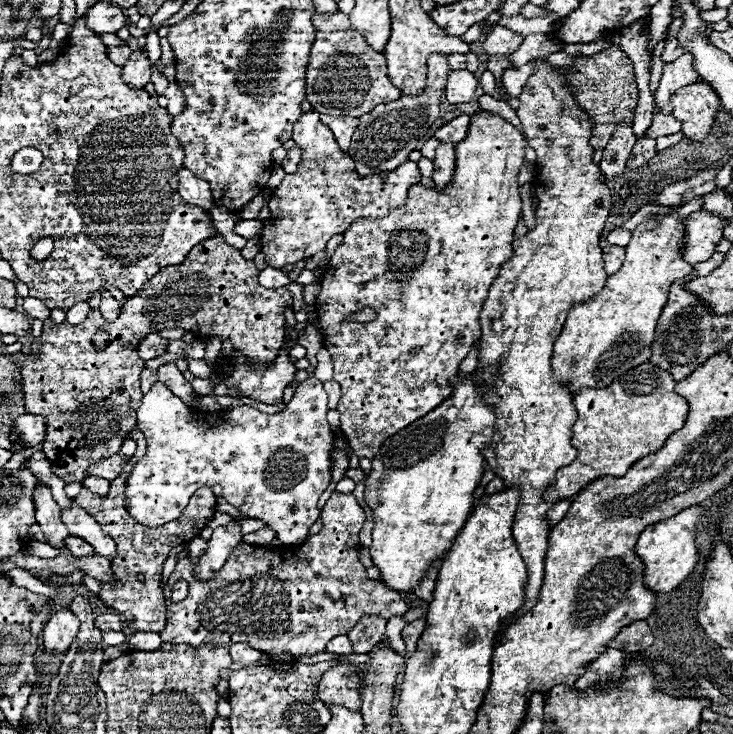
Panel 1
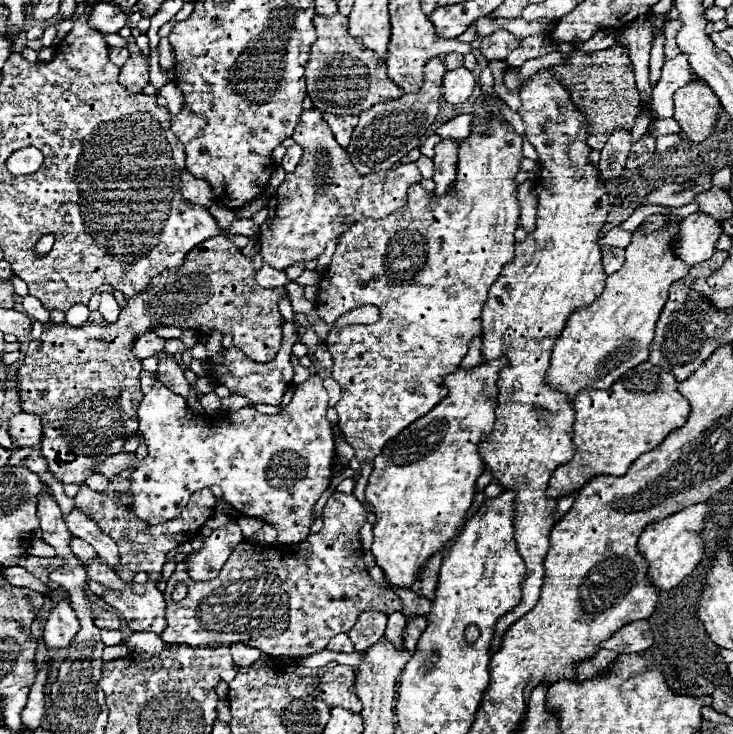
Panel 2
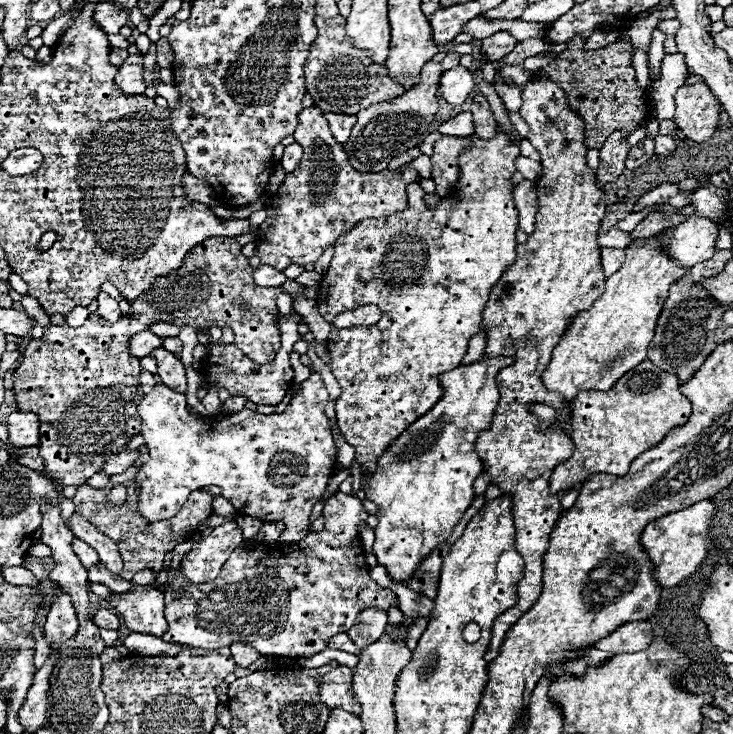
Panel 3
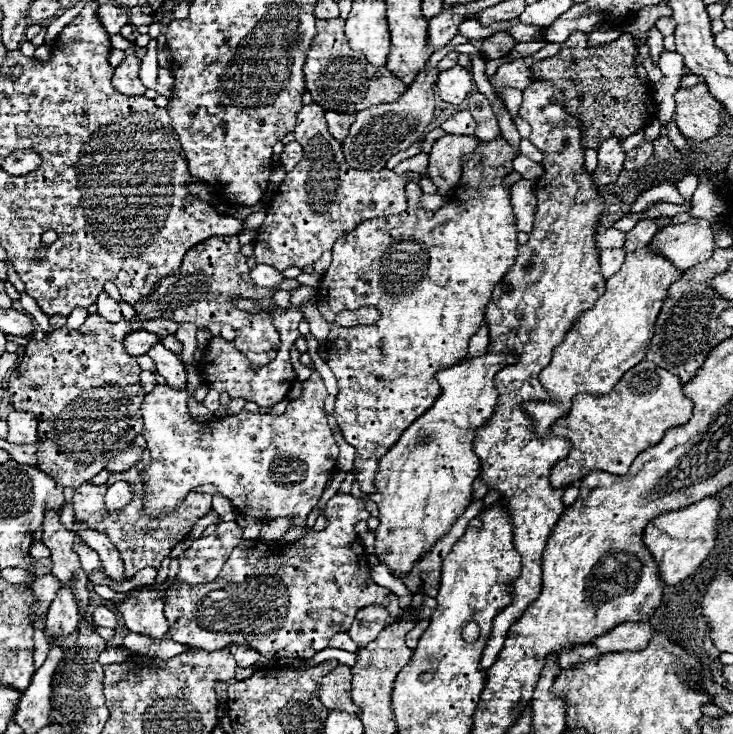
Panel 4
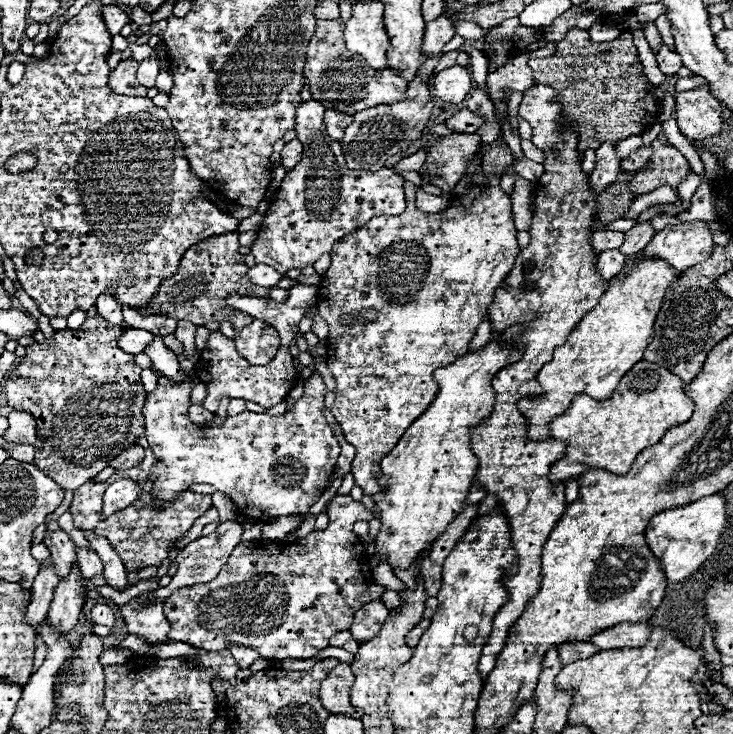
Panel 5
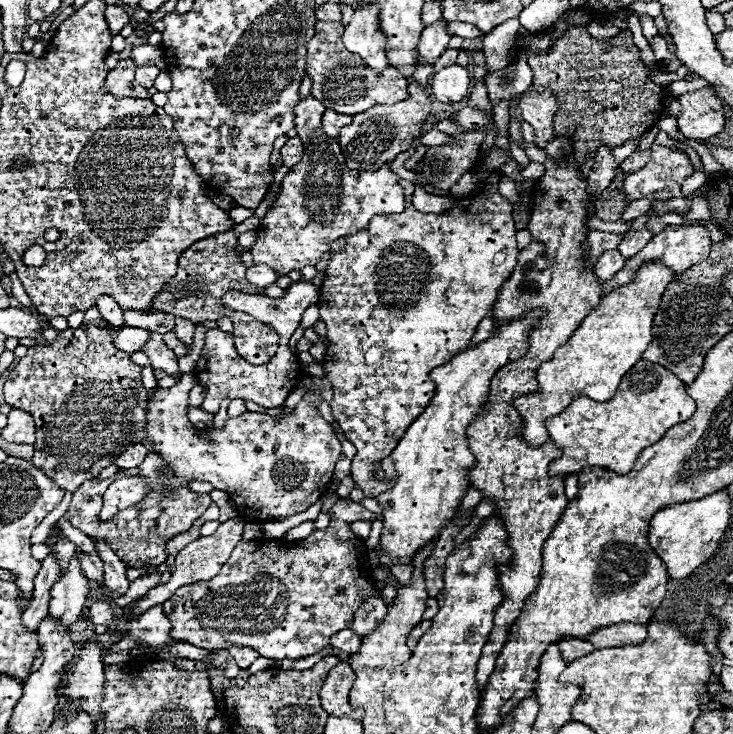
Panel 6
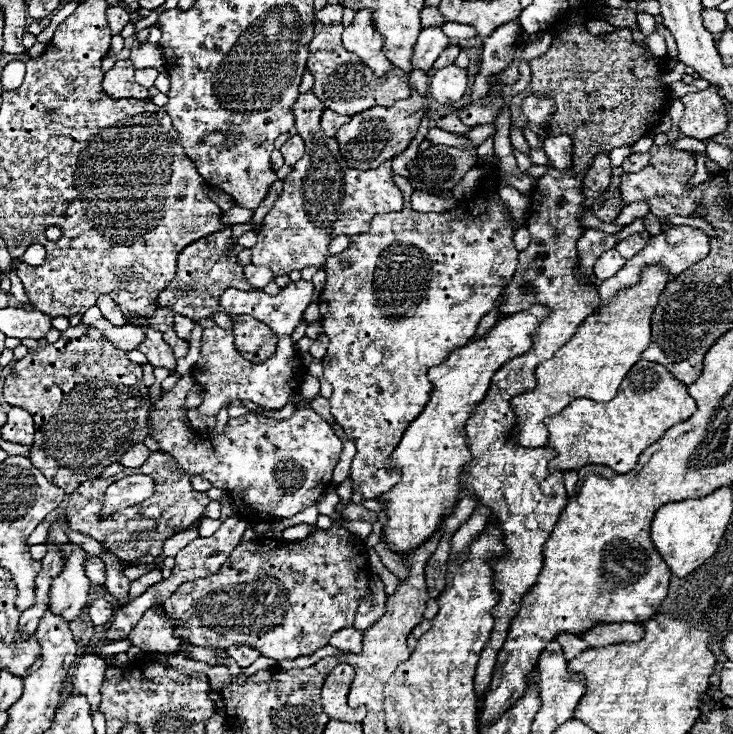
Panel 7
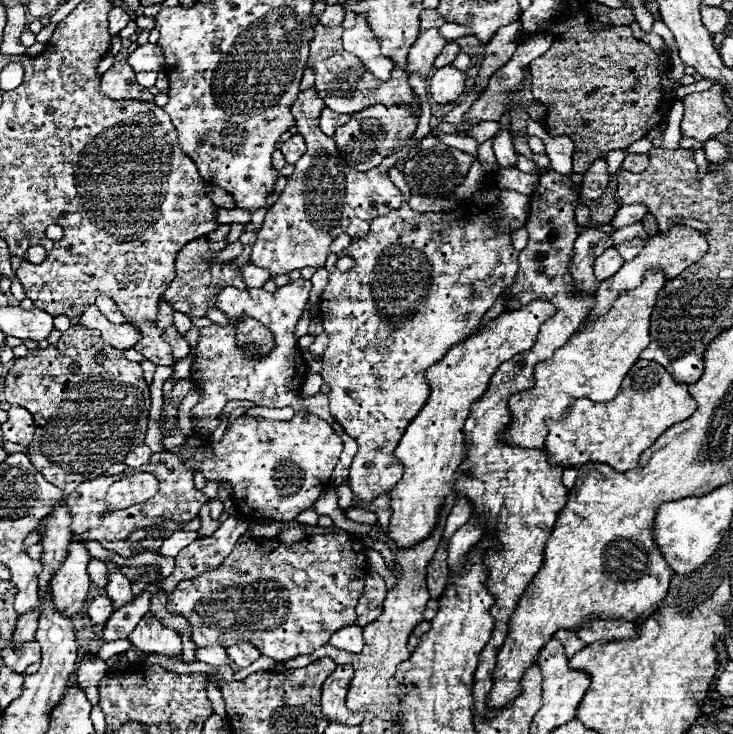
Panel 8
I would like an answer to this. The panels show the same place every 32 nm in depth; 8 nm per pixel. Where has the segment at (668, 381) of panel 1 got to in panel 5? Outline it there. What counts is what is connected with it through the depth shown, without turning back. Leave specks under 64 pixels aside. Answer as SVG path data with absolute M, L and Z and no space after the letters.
M642 360L630 372L624 374L624 378L620 380L618 388L614 390L614 394L610 398L594 400L588 394L574 396L572 406L566 410L566 414L562 414L550 422L550 424L554 424L554 436L568 444L566 456L552 464L550 474L548 474L550 480L556 484L568 482L572 478L580 478L590 468L602 468L612 474L626 474L630 470L634 458L644 448L658 444L662 440L662 436L666 434L666 430L670 430L672 426L678 426L678 424L684 424L690 420L690 416L694 412L694 402L684 394L682 386L684 386L682 380L678 376L670 374L666 368L662 368L654 362Z

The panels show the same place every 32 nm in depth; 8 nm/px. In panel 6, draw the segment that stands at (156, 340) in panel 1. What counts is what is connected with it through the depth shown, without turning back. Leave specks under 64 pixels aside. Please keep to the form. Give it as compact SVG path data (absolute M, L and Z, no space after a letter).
M124 326L114 330L114 344L116 348L132 354L132 352L140 352L142 346L150 340L150 332L142 330L142 328L132 328L132 326Z

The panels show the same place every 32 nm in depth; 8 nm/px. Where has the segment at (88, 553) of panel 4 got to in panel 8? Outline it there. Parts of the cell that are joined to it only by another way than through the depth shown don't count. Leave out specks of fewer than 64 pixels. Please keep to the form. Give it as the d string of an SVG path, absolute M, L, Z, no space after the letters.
M90 558L86 570L88 570L88 576L90 576L90 580L92 580L94 584L98 584L100 588L106 586L108 574L106 574L106 564L104 564L102 560L98 560L98 558Z

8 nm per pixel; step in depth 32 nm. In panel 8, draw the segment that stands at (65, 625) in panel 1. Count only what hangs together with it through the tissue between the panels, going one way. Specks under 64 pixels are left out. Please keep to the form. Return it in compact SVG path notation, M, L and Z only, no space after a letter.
M70 542L68 546L68 556L52 578L50 590L54 608L64 616L74 618L88 598L90 578L86 574L86 564L90 560L90 554L82 542Z

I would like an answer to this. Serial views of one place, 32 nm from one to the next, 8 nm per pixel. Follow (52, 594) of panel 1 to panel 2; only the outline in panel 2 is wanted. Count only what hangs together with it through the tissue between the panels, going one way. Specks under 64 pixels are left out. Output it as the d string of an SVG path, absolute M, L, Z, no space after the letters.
M13 566L3 570L3 576L6 580L18 587L30 588L40 594L48 594L48 586L44 586L33 574L20 566Z

